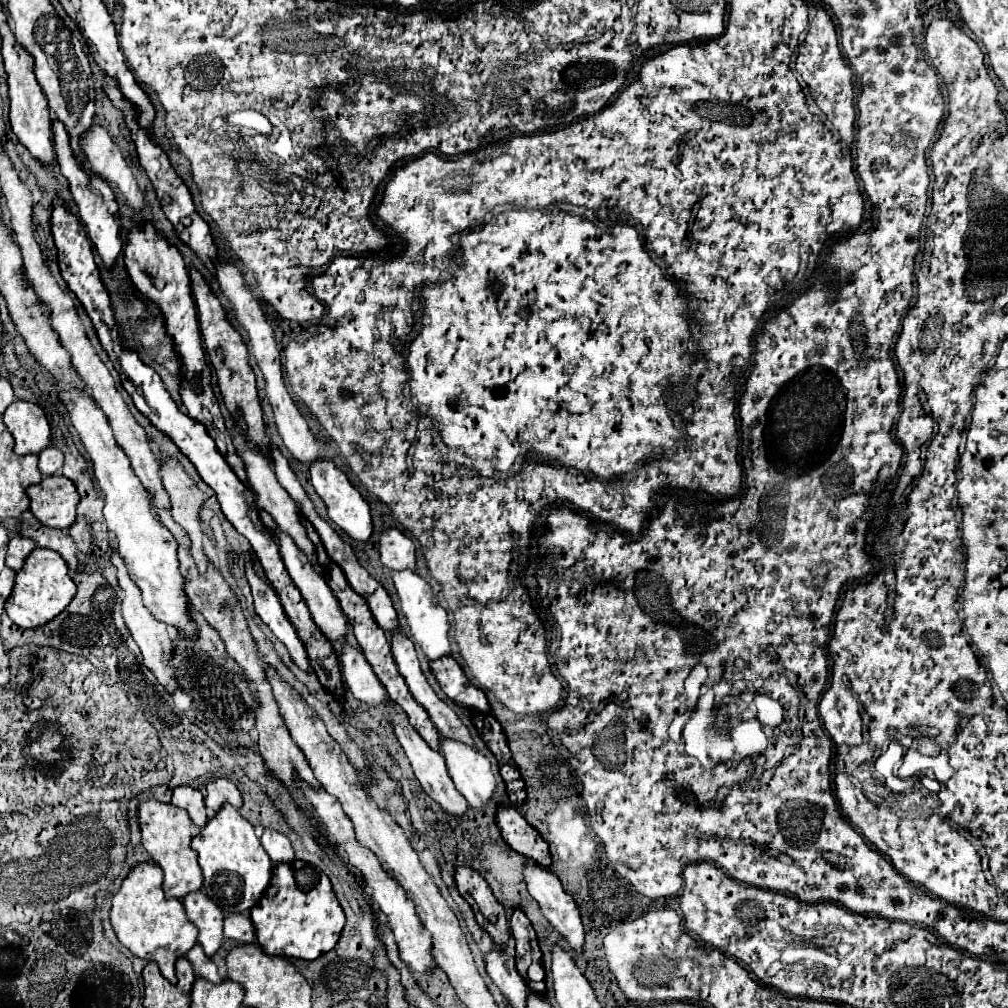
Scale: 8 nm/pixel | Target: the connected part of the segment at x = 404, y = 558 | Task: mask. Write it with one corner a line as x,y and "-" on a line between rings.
395,527
381,533
379,553
381,553
381,563
391,571
403,571
403,569
415,571
417,567
413,541

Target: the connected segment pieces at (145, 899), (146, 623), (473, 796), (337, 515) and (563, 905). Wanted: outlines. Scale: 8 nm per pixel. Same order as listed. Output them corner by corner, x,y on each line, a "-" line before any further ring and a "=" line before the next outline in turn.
139,863
123,879
119,891
113,895
111,907
111,925
117,939
127,947
135,957
145,961
155,961
161,969
161,975
175,983
175,959
185,955
191,945
197,941
195,925
187,919
183,903
179,899
167,899
161,889
161,869
155,863
=
115,547
111,549
111,563
117,567
119,587
121,587
123,593
125,593
123,603
121,603
121,613
123,613
123,619
125,619
125,623
127,623
127,627
129,627
129,631
131,631
135,643
139,645
139,649
141,649
141,653
143,653
143,661
145,661
145,665
153,671
153,675
157,677
157,681
159,681
161,685
167,687
167,691
177,689
177,687
175,687
173,673
171,673
171,667
167,665
169,659
171,659
171,649
173,649
173,643
171,643
171,637
169,637
169,627
163,625
159,619
155,619
155,615
143,605
141,589
129,579
127,569
125,569
125,563
123,563
123,559
119,557
119,553
117,553
=
441,739
441,755
445,757
447,771
469,807
483,811
497,787
491,763
477,751
459,741
=
317,461
311,467
311,483
313,483
317,495
325,501
331,521
335,525
339,525
351,539
367,543
373,535
373,521
371,521
371,513
369,513
369,505
361,497
361,493
349,483
347,475
343,471
339,471
331,461
=
533,861
525,863
525,881
531,897
539,903
545,919
561,933
575,955
583,953
585,929
579,909
569,893
561,887
561,881
549,869
537,867

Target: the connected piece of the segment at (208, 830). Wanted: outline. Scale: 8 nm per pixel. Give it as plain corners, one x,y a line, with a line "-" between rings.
221,805
221,809
205,823
203,829
193,837
191,849
199,855
199,867
203,871
203,887
201,891
225,913
225,937
235,939
239,943
253,943
255,941
255,927
247,913
259,897
263,897
273,863
267,857
265,849
261,847
259,837
253,831
253,825
239,815
233,805

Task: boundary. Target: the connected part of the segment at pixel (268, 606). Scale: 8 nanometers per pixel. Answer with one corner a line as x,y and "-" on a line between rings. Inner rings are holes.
247,557
247,579
249,579
251,591
253,591
253,599
255,599
255,613
273,631
273,635
289,649
291,659
295,661
295,665
303,671
309,671
309,659
307,659
305,645
299,641
299,635
295,633
295,627
287,619
277,593
267,583
267,579
263,579
259,575
251,557

